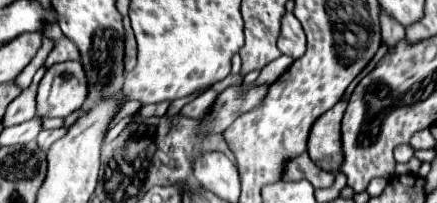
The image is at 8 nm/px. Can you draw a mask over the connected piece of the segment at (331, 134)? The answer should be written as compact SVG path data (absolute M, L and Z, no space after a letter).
M382 43L373 59L363 69L363 71L351 82L341 101L325 111L317 121L313 123L313 129L309 131L309 145L307 153L313 163L317 163L325 171L337 171L341 165L341 117L345 111L349 97L359 81L368 75L377 63L385 56L388 49L385 43Z

